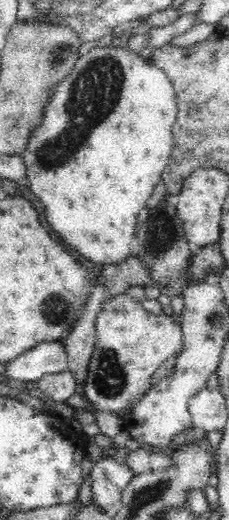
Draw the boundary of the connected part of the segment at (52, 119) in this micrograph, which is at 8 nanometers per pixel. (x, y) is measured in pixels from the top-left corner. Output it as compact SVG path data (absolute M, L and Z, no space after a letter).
M112 43L105 47L93 47L86 55L79 57L70 74L53 87L53 93L50 94L49 99L51 103L48 101L46 109L43 111L42 123L34 127L33 133L30 135L30 141L27 142L26 150L21 154L21 158L25 162L30 190L41 199L41 203L45 207L45 215L49 219L47 223L61 235L61 239L67 245L77 249L83 257L87 257L95 263L120 263L131 257L131 247L129 245L136 236L135 223L137 223L137 215L146 206L145 203L151 197L155 185L161 180L161 175L173 149L173 127L178 117L176 99L177 92L171 80L167 78L167 74L162 69L155 68L151 64L151 59L143 58L138 52L131 50L130 47L128 49L121 45L115 47Z

